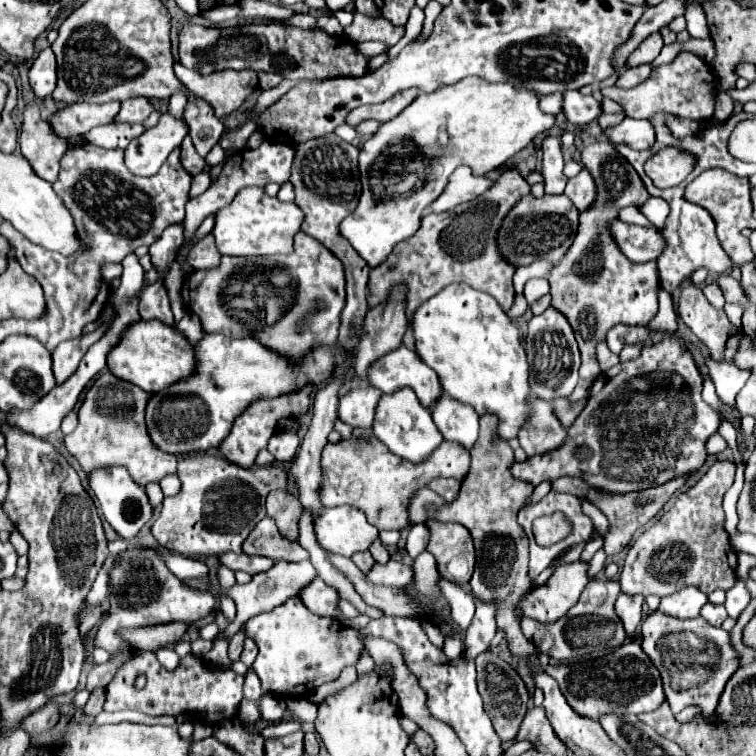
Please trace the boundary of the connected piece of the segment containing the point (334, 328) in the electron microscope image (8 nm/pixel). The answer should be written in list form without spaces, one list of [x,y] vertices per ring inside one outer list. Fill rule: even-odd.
[[[299,231],[293,239],[291,255],[221,259],[219,267],[207,271],[195,269],[187,275],[181,295],[189,311],[201,319],[205,333],[249,333],[259,343],[265,343],[265,347],[283,355],[289,363],[299,365],[309,351],[331,347],[337,341],[339,315],[345,307],[345,275],[341,261],[327,247]],[[241,295],[245,295],[245,299],[241,299]],[[273,297],[283,301],[283,305],[279,317],[269,321],[267,301]],[[235,303],[245,303],[245,317],[239,315]]]

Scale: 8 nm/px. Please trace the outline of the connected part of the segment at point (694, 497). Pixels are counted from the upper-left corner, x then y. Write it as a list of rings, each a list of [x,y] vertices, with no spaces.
[[[713,463],[707,473],[685,493],[677,497],[673,507],[647,529],[629,549],[623,571],[619,575],[621,593],[627,595],[673,595],[683,587],[697,587],[705,595],[715,589],[731,589],[737,583],[737,553],[729,545],[723,529],[721,501],[735,481],[735,463]]]

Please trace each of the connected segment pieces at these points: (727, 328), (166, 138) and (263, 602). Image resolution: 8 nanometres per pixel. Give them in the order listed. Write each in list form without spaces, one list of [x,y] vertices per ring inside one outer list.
[[[689,285],[689,287],[683,287],[681,289],[681,295],[679,295],[679,317],[685,321],[685,325],[701,339],[701,343],[709,349],[709,355],[711,359],[719,361],[719,363],[729,363],[729,365],[735,365],[735,355],[739,351],[739,343],[743,339],[743,333],[741,329],[737,329],[735,325],[729,323],[725,311],[719,311],[715,309],[703,295],[701,287],[697,285]]]
[[[169,113],[159,117],[159,123],[147,129],[137,141],[133,139],[125,149],[125,165],[135,175],[155,175],[159,167],[165,163],[167,155],[181,145],[187,137],[189,127],[185,119],[175,119]]]
[[[277,561],[269,571],[263,571],[263,573],[253,575],[253,579],[251,579],[247,585],[235,585],[235,587],[231,587],[229,591],[227,591],[227,589],[221,589],[219,595],[225,595],[225,593],[227,593],[227,595],[235,601],[235,605],[237,605],[237,617],[235,617],[233,623],[229,623],[229,627],[227,627],[225,631],[219,632],[217,636],[231,639],[247,619],[259,615],[261,611],[271,611],[271,609],[275,609],[277,605],[285,603],[289,597],[299,595],[299,591],[301,591],[315,575],[317,575],[317,573],[315,573],[311,561],[303,561],[303,563]]]

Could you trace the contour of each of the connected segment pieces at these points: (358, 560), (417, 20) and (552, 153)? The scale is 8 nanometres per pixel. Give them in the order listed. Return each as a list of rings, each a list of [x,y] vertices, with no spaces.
[[[361,551],[359,555],[353,555],[353,563],[355,563],[363,573],[367,573],[367,571],[373,567],[375,559],[371,557],[371,553],[369,553],[369,551]]]
[[[418,6],[411,10],[407,25],[405,25],[405,35],[396,45],[389,49],[389,60],[394,59],[406,45],[418,36],[423,27],[424,17],[423,10]]]
[[[547,135],[541,143],[543,151],[543,175],[545,175],[545,193],[561,195],[567,183],[563,173],[563,155],[559,147],[559,139],[555,135]]]

